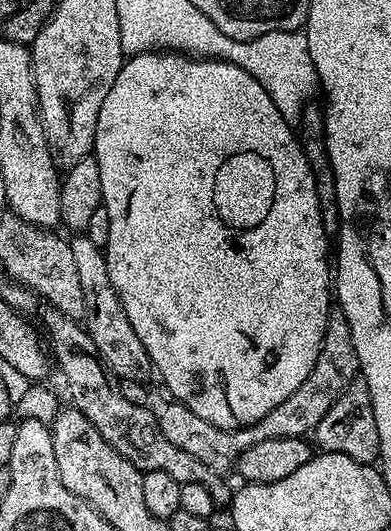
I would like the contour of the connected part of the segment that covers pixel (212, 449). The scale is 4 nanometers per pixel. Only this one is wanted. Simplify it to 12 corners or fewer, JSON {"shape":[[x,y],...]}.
{"shape":[[331,310],[308,381],[259,423],[229,431],[188,405],[157,408],[164,437],[226,473],[244,449],[309,436],[359,374]]}

